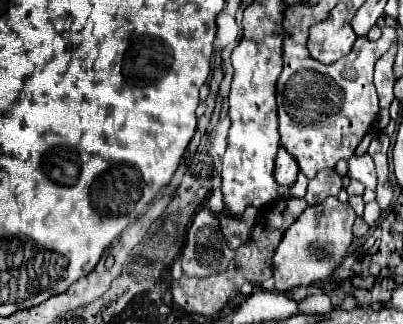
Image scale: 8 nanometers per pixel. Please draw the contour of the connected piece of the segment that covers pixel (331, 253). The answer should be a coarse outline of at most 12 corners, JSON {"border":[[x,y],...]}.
{"border":[[335,196],[303,214],[273,256],[275,290],[331,276],[355,212]]}

